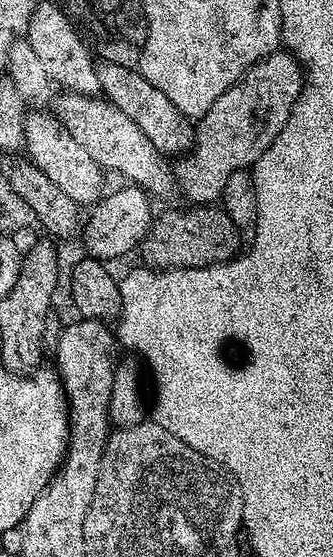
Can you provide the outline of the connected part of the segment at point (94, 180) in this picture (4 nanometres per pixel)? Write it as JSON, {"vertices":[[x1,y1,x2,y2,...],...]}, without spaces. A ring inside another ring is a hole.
{"vertices":[[29,112,25,115,25,147,30,162,34,162,54,184,59,184,71,200,75,200,82,208,92,207,101,201,103,189,101,190,101,177,103,171,91,155,83,149,83,144,75,141,75,136,67,132,67,128,55,116,49,118,45,112]]}

